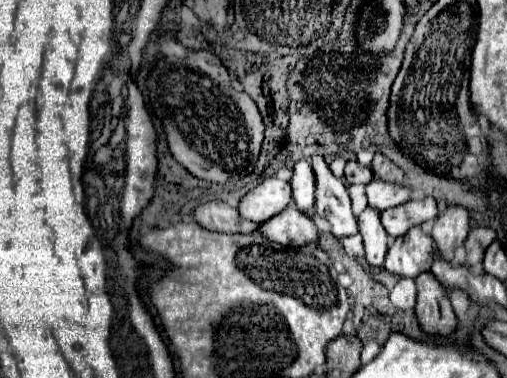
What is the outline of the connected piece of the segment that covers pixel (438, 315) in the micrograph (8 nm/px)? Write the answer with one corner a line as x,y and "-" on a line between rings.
425,271
423,275
419,275
415,283
417,283
415,313
423,331
451,335
455,331
457,319
455,319
451,301
447,297
447,289
441,287
441,283
435,279
431,271

